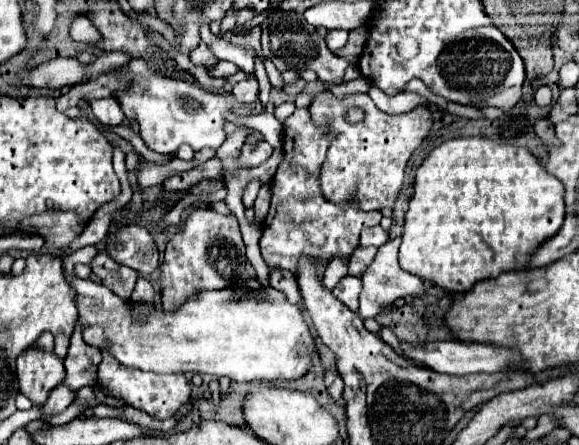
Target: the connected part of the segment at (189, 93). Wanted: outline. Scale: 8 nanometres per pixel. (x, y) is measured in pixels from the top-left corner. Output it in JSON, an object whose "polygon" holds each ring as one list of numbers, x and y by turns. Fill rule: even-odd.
{"polygon":[[131,59,127,65,115,69,115,73,131,79,131,87,127,91,119,91,119,95,113,97,119,101,125,117,137,121,139,135,151,151,175,153,183,143,191,145,195,151,205,147,217,149,225,141,223,127,227,121,223,119,223,113,229,109,227,95,205,91,203,87,191,85,187,81,161,77,161,73,151,69,145,59]]}

